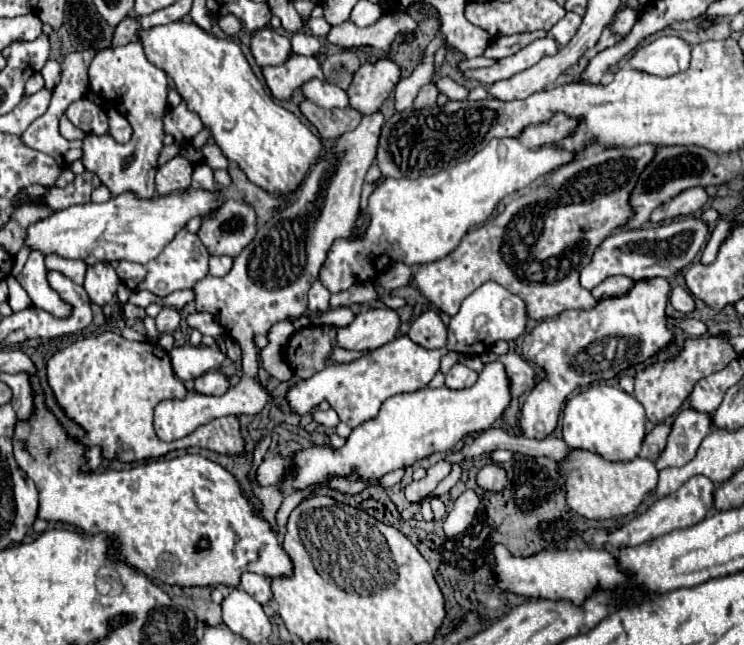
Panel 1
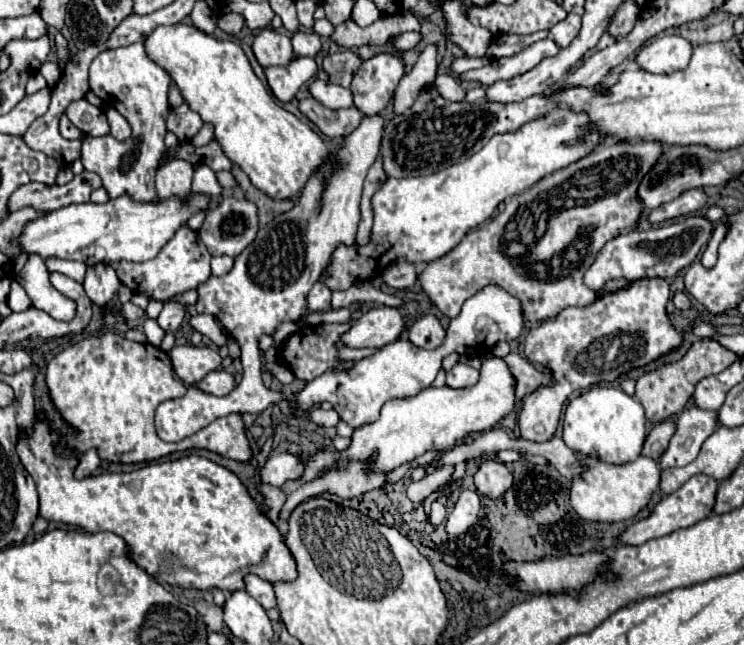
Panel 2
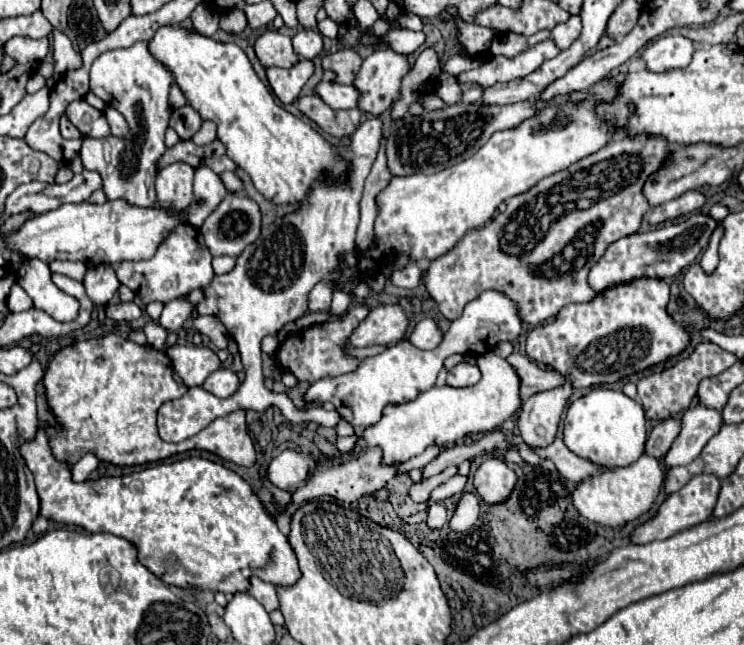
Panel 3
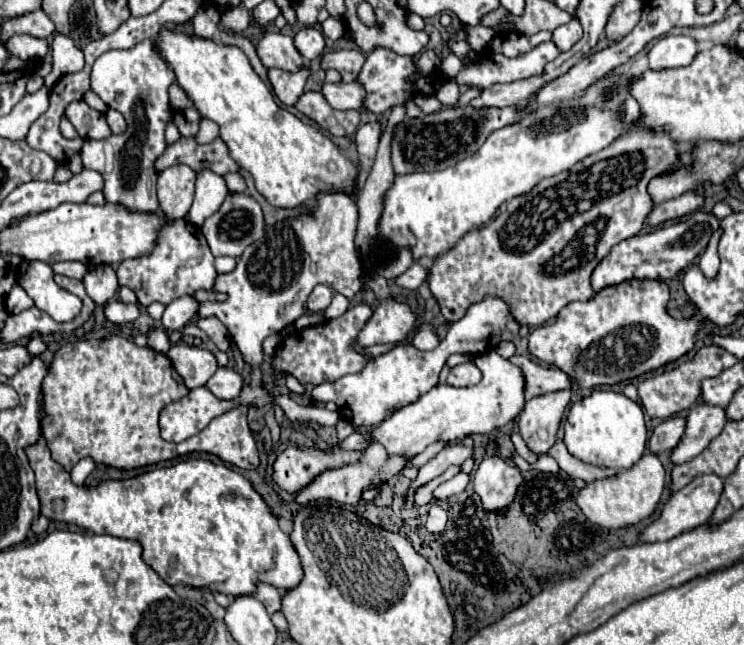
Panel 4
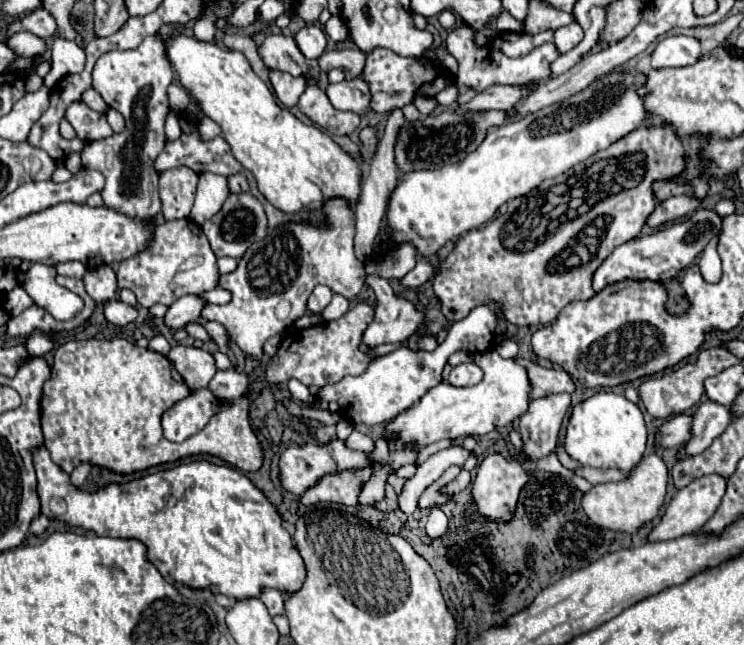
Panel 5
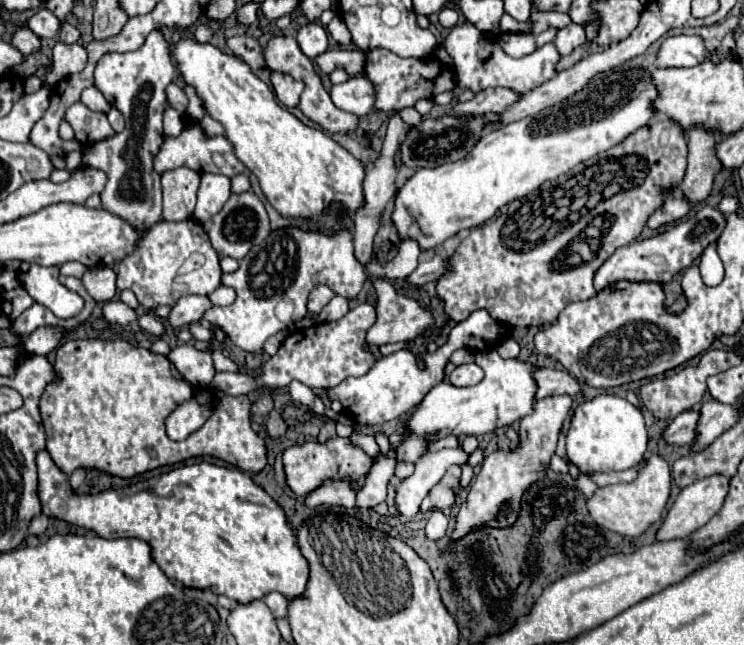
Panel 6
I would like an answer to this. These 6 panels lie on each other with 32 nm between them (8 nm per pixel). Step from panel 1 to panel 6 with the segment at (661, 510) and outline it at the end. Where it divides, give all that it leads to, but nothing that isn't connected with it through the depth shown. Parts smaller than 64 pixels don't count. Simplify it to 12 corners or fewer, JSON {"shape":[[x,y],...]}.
{"shape":[[728,478],[680,490],[656,540],[688,538],[724,504]]}

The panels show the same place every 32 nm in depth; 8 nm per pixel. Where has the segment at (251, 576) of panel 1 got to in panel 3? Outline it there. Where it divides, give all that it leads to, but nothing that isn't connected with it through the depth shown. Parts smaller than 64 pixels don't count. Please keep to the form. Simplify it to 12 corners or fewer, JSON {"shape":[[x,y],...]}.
{"shape":[[256,580],[248,594],[252,594],[268,612],[278,608],[274,584]]}

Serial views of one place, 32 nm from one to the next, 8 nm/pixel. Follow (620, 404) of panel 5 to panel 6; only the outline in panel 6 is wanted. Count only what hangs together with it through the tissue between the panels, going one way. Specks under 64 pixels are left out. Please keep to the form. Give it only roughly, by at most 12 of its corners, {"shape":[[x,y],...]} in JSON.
{"shape":[[626,398],[574,408],[566,454],[580,472],[642,462],[648,434]]}

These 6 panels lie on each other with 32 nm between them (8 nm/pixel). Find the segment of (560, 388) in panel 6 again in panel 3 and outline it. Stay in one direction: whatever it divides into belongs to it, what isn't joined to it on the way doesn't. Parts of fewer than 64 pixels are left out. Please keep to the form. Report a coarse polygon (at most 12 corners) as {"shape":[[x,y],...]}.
{"shape":[[526,356],[506,360],[520,376],[520,398],[556,388],[564,382],[558,372],[542,370]]}

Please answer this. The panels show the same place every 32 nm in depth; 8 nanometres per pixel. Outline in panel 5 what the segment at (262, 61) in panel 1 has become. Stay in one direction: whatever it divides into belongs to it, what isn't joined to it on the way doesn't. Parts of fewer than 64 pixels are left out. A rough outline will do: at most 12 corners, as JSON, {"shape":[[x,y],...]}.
{"shape":[[270,34],[258,52],[268,68],[308,74],[292,36]]}

